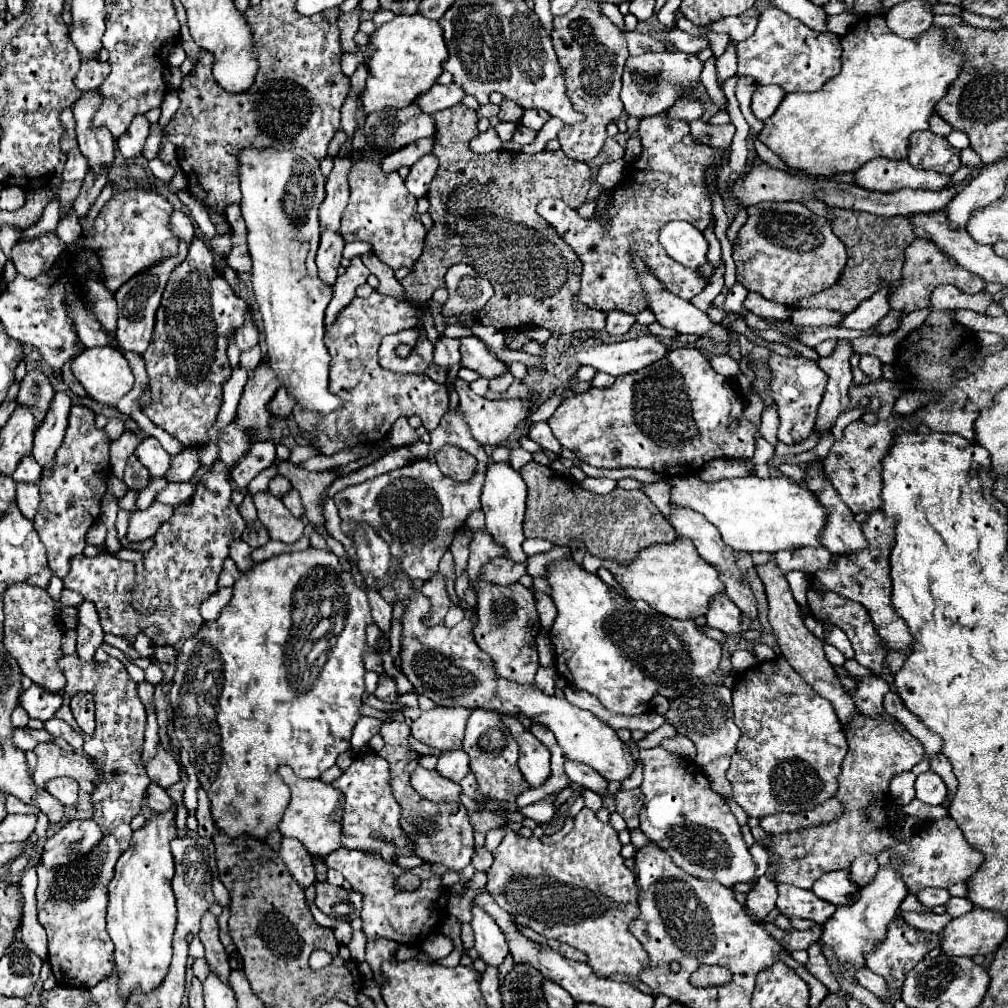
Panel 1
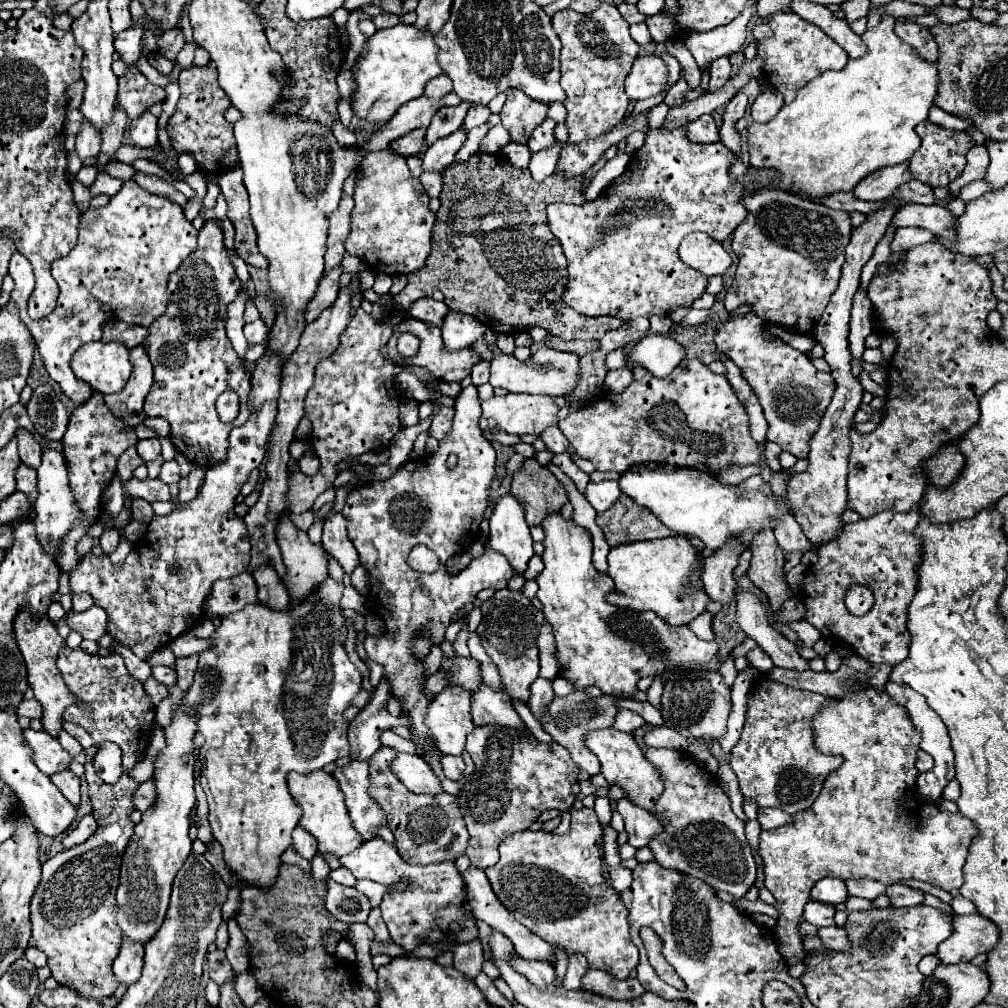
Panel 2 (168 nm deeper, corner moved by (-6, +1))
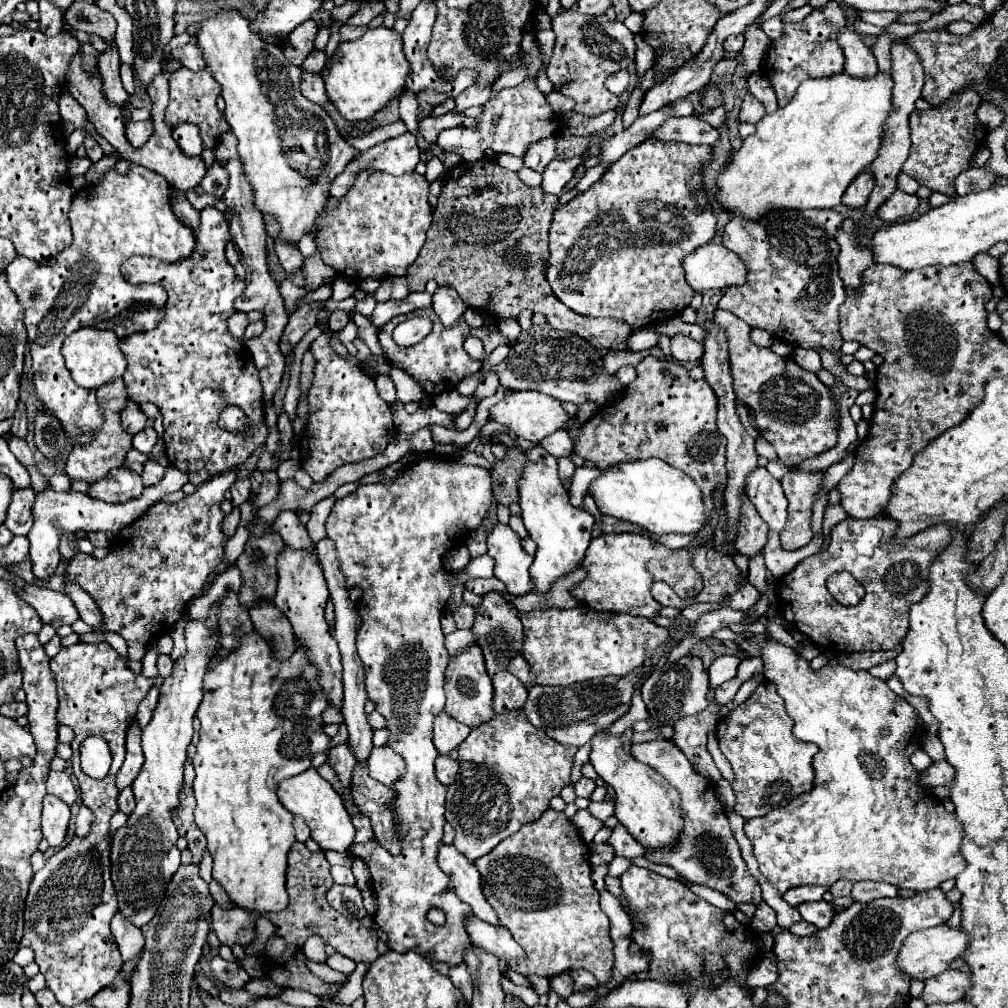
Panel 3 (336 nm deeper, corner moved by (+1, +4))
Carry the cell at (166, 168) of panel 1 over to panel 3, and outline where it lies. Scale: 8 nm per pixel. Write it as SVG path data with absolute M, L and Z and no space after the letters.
M189 122L175 126L173 138L187 156L199 156L203 152L203 142L201 142L201 136L199 136L199 130L197 130L197 126L193 126Z

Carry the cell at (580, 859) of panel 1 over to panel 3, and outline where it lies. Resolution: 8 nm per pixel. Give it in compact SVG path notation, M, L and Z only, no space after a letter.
M547 810L537 822L523 826L517 834L505 838L497 844L485 858L479 858L475 866L481 872L481 886L487 902L497 912L501 924L513 934L517 944L525 950L525 962L507 964L511 970L523 976L557 976L561 972L571 972L583 968L591 972L599 984L607 984L613 968L613 942L609 936L609 918L599 906L599 892L591 882L589 848L581 840L575 824L555 810Z

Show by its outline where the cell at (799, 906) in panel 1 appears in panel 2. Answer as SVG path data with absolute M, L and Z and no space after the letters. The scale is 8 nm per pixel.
M808 901L804 907L804 919L816 927L828 927L834 925L834 905L826 905L822 901Z

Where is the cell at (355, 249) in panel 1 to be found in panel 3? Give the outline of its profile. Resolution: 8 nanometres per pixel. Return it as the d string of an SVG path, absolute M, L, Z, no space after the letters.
M337 310L331 313L328 326L331 331L338 332L343 329L349 322L349 312Z

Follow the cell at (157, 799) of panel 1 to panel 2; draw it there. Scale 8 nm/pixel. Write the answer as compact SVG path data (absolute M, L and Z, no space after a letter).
M150 779L150 781L144 781L144 783L140 783L140 787L138 787L138 791L136 791L134 805L136 805L138 811L144 813L144 811L148 811L148 809L154 805L156 797L158 797L158 793L156 793L154 781L152 781L152 779Z

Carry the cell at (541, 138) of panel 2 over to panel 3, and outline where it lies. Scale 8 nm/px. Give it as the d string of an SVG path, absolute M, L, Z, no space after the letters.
M555 136L531 144L527 154L523 156L523 162L525 162L527 168L543 174L545 166L553 160L553 156L555 156Z

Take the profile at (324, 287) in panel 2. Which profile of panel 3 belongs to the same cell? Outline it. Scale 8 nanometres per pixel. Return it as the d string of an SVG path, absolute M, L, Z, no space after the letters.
M307 302L289 316L289 324L285 326L279 342L283 354L291 354L295 344L315 326L319 310L321 310L321 302Z

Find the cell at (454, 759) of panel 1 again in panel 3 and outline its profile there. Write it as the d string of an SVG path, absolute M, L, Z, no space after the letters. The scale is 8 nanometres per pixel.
M439 756L435 760L435 774L437 774L437 780L445 786L449 786L453 780L455 780L455 774L457 774L457 768L459 768L459 762L457 760L451 760L447 756Z

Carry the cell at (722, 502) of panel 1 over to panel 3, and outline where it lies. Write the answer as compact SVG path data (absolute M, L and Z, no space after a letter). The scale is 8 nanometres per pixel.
M647 458L627 464L615 464L601 472L589 486L599 512L617 520L637 524L653 534L697 534L705 522L705 508L697 484L681 470L659 458Z

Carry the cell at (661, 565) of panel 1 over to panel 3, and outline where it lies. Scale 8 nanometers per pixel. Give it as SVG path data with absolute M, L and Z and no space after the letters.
M601 534L591 540L591 546L585 552L581 566L587 570L587 576L571 590L571 594L585 606L593 610L609 610L623 612L643 618L653 618L661 604L651 598L653 578L647 572L649 560L663 560L671 554L663 544L649 540L641 534Z

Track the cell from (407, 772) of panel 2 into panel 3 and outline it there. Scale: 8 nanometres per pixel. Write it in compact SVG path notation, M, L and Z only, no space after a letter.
M373 748L369 756L369 776L385 786L393 786L395 780L401 778L405 772L405 762L389 748Z

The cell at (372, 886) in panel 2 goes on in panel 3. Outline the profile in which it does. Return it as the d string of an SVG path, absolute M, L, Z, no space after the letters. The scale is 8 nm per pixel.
M355 858L355 860L353 860L353 866L351 866L351 870L353 870L355 878L357 878L357 886L359 886L360 890L370 886L371 876L363 860Z

